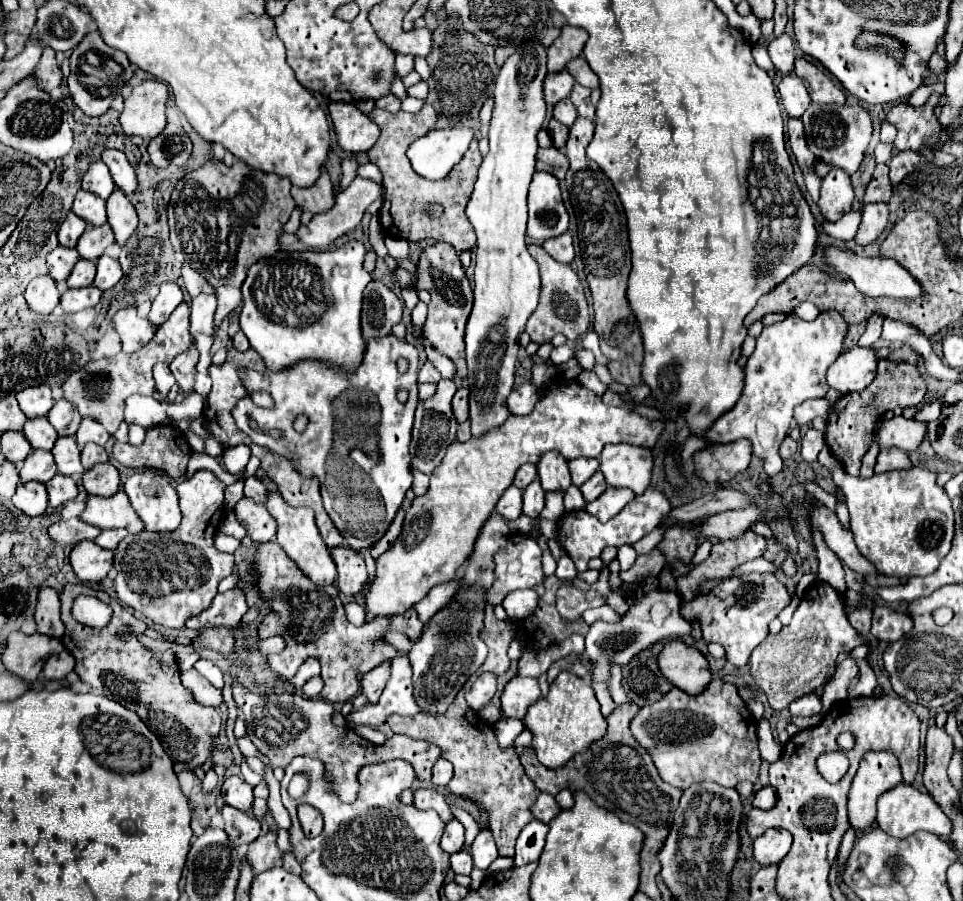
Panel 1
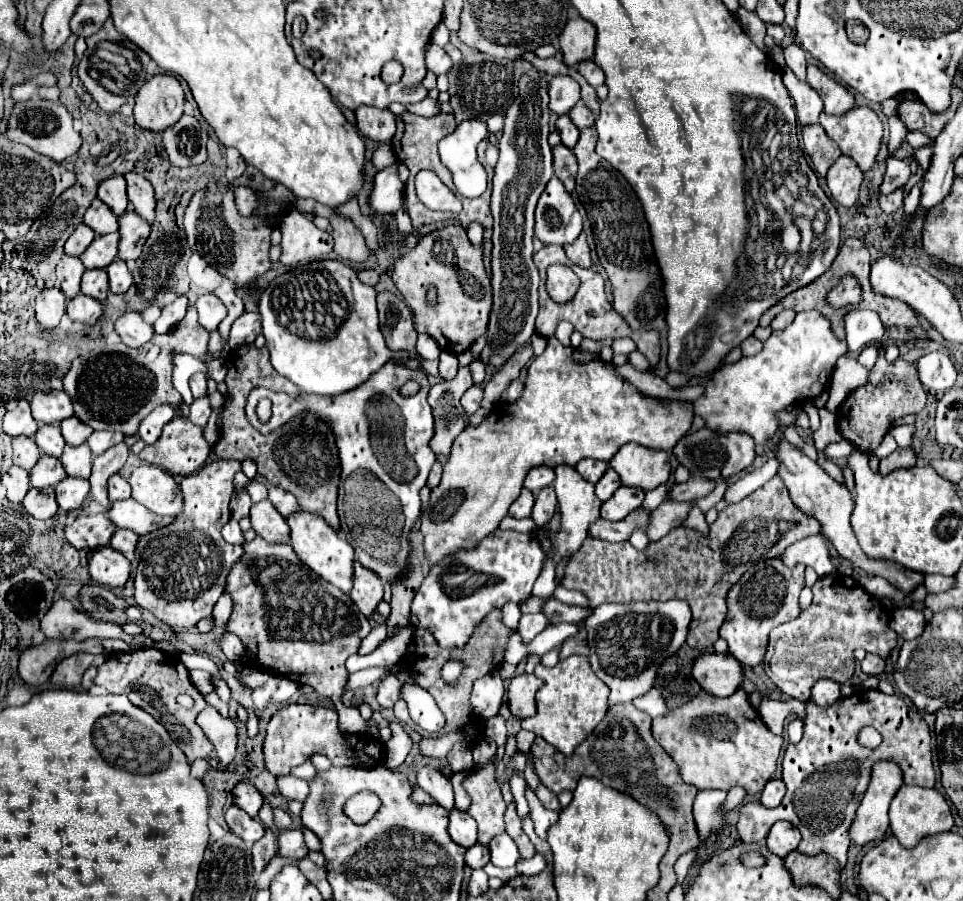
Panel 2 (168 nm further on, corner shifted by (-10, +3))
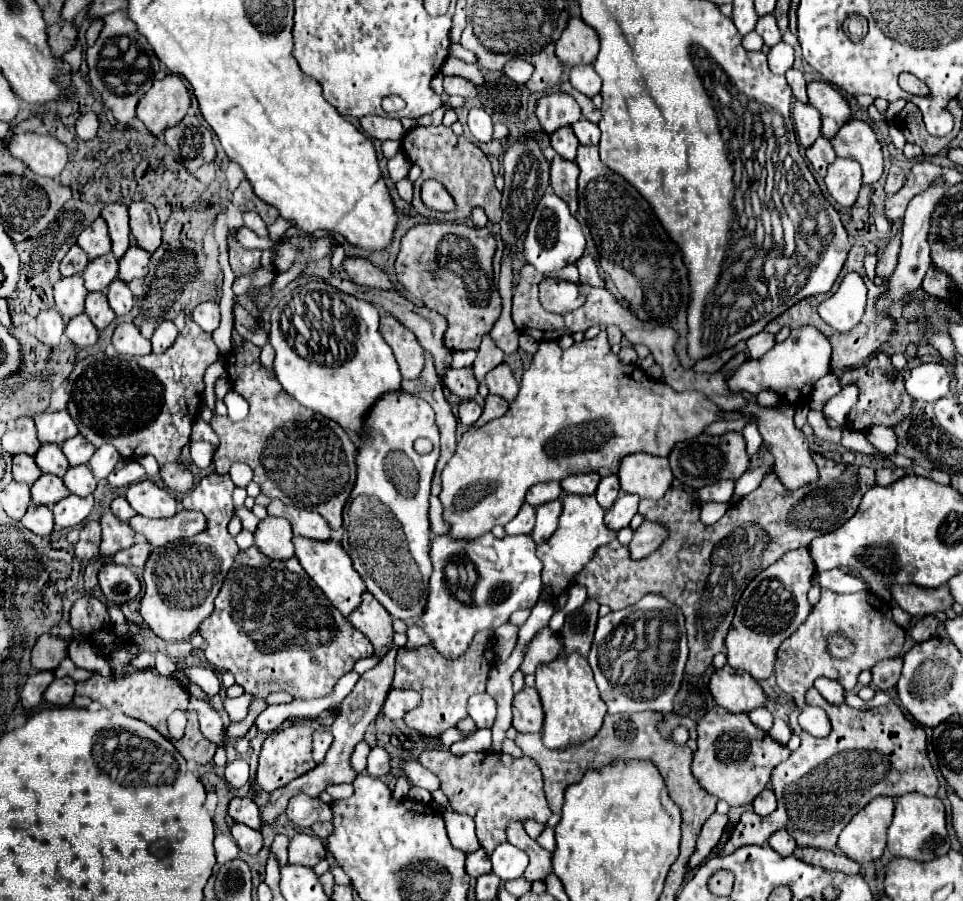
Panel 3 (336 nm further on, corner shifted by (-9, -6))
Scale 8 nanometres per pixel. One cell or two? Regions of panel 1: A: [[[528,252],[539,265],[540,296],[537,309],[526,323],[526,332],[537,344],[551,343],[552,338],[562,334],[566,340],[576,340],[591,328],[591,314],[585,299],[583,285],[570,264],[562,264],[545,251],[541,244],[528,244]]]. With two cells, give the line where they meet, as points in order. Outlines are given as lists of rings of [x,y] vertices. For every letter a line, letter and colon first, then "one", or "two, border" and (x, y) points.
A: one

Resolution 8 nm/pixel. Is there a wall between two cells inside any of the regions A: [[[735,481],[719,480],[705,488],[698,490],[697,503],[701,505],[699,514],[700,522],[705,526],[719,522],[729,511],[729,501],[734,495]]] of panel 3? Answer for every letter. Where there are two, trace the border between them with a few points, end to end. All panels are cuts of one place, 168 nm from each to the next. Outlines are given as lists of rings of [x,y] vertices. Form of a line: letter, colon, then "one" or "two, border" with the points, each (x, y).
A: two, border (728, 501), (705, 501), (701, 505)

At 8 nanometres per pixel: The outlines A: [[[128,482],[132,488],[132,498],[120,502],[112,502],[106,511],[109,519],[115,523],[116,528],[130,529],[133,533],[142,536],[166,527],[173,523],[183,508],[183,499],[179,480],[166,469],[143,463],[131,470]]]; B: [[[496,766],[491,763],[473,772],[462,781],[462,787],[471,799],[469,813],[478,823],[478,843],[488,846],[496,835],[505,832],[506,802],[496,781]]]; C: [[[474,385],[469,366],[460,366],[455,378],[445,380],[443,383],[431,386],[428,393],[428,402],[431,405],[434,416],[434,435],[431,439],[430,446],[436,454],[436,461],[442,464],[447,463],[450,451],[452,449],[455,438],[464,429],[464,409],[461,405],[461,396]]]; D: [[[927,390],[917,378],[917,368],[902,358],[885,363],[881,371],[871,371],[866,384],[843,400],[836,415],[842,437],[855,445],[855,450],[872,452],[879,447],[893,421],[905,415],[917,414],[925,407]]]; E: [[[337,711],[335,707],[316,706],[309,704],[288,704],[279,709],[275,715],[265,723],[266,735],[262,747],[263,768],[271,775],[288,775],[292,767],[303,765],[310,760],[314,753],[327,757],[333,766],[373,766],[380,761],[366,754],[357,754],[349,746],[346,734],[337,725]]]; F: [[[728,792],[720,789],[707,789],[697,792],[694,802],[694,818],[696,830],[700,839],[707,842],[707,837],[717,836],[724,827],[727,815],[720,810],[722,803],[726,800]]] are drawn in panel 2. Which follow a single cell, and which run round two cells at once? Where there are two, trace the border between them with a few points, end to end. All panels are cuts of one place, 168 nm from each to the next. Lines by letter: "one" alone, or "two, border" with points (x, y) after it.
A: two, border (132, 498), (156, 514), (169, 515), (173, 518)
B: one
C: one
D: one
E: one
F: one

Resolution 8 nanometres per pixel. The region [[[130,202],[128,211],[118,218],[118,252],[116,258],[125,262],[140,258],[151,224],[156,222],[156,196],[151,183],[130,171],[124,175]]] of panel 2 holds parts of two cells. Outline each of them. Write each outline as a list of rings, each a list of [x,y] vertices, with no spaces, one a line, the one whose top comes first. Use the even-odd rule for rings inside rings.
[[[133,171],[126,173],[124,179],[134,214],[145,219],[150,225],[156,222],[156,196],[151,183]]]
[[[128,206],[128,211],[122,218],[118,218],[118,252],[116,258],[125,262],[140,258],[143,246],[147,241],[151,225],[145,219],[134,214],[132,206]]]

